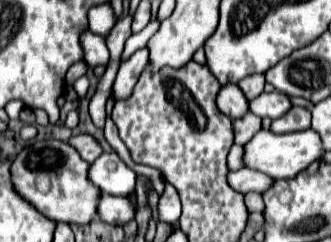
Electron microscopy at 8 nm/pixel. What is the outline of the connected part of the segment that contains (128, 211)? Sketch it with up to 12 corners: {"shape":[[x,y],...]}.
{"shape":[[104,194],[98,204],[102,222],[122,226],[136,218],[130,198]]}

